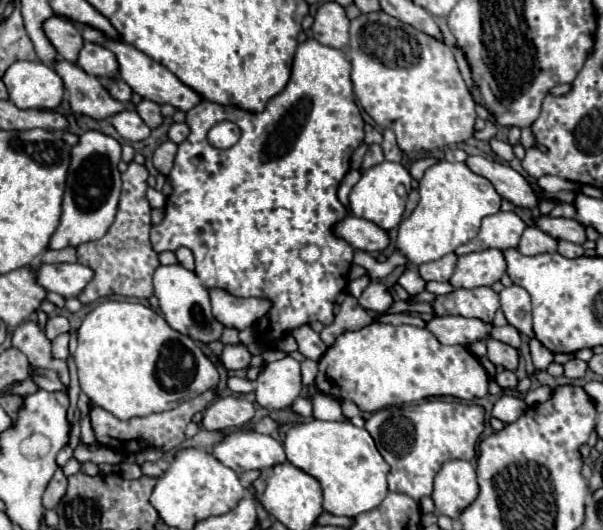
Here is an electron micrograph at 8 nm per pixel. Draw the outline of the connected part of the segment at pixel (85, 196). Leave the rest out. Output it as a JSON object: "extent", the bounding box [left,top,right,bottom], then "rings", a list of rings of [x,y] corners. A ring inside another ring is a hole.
{"extent":[48,131,122,249],"rings":[[[86,131],[78,137],[78,143],[70,149],[70,167],[66,177],[66,191],[62,199],[62,219],[56,233],[50,239],[48,249],[64,249],[68,245],[78,247],[86,241],[100,239],[114,221],[122,179],[118,163],[122,159],[120,143],[100,131]]]}

